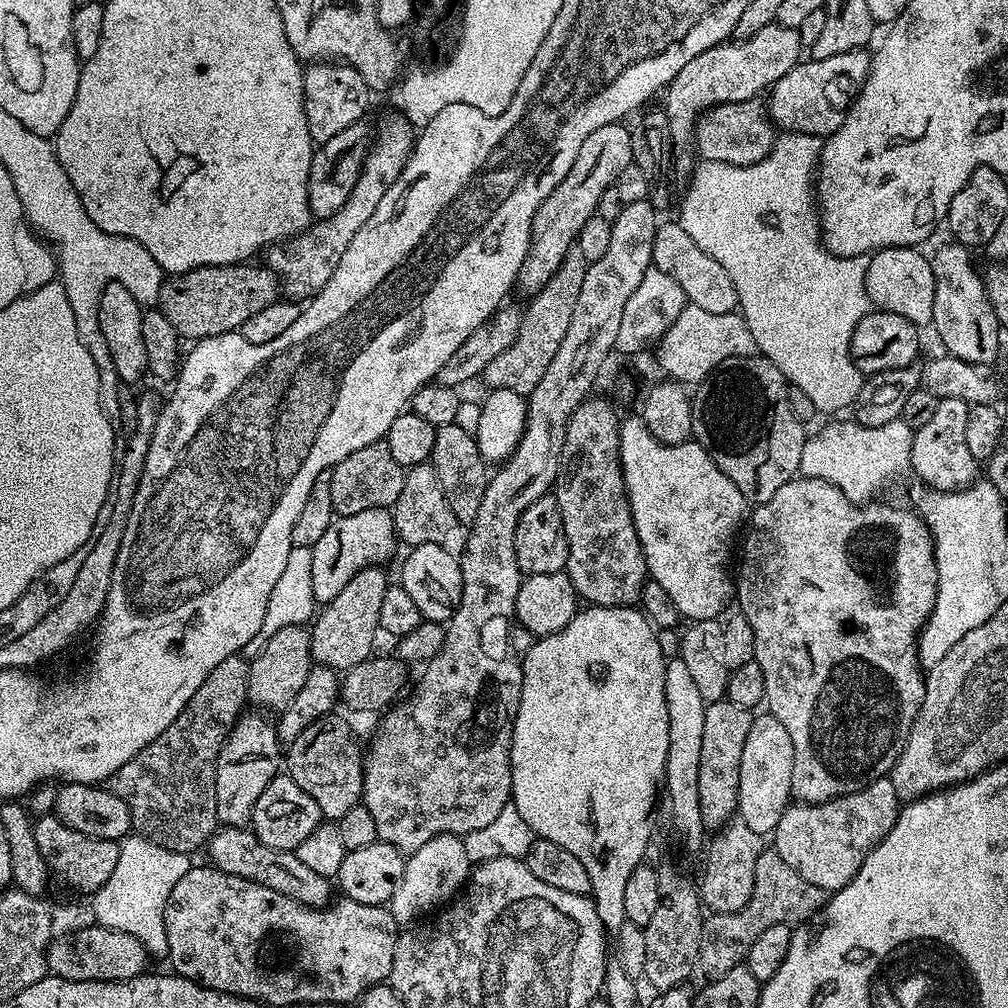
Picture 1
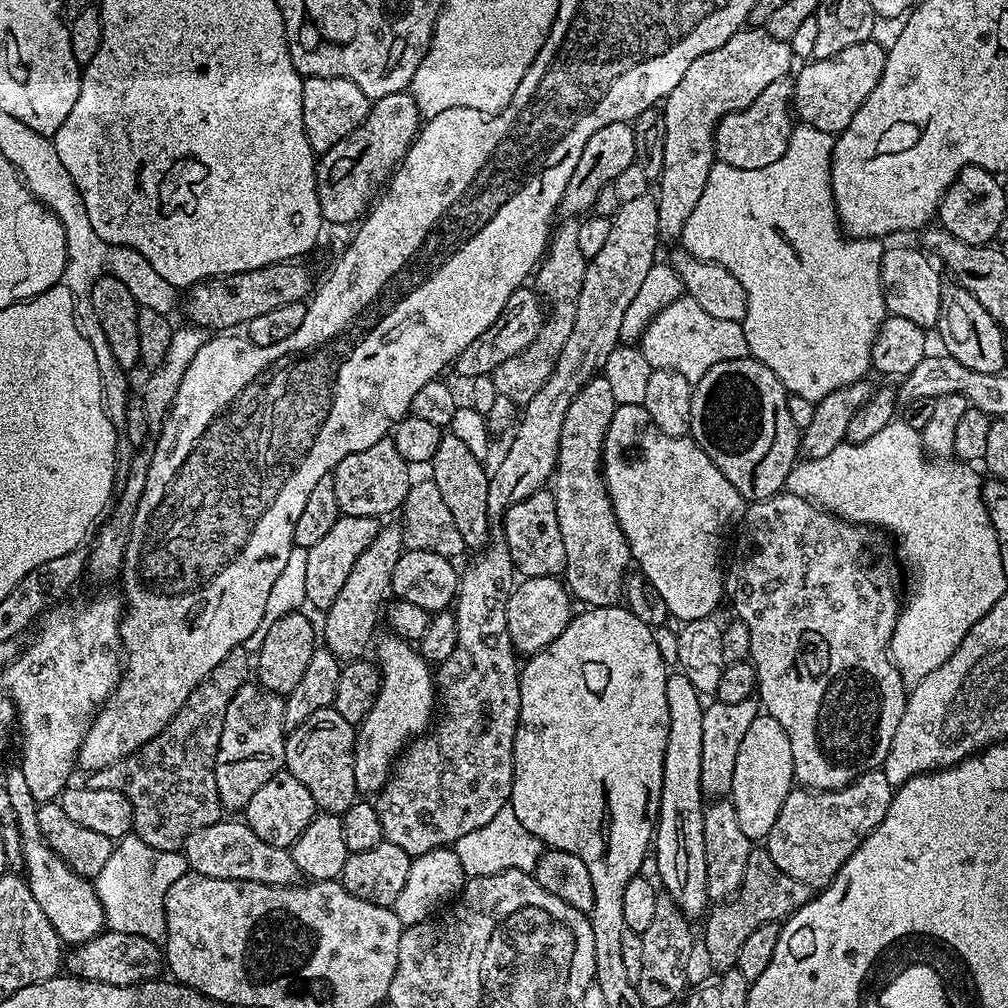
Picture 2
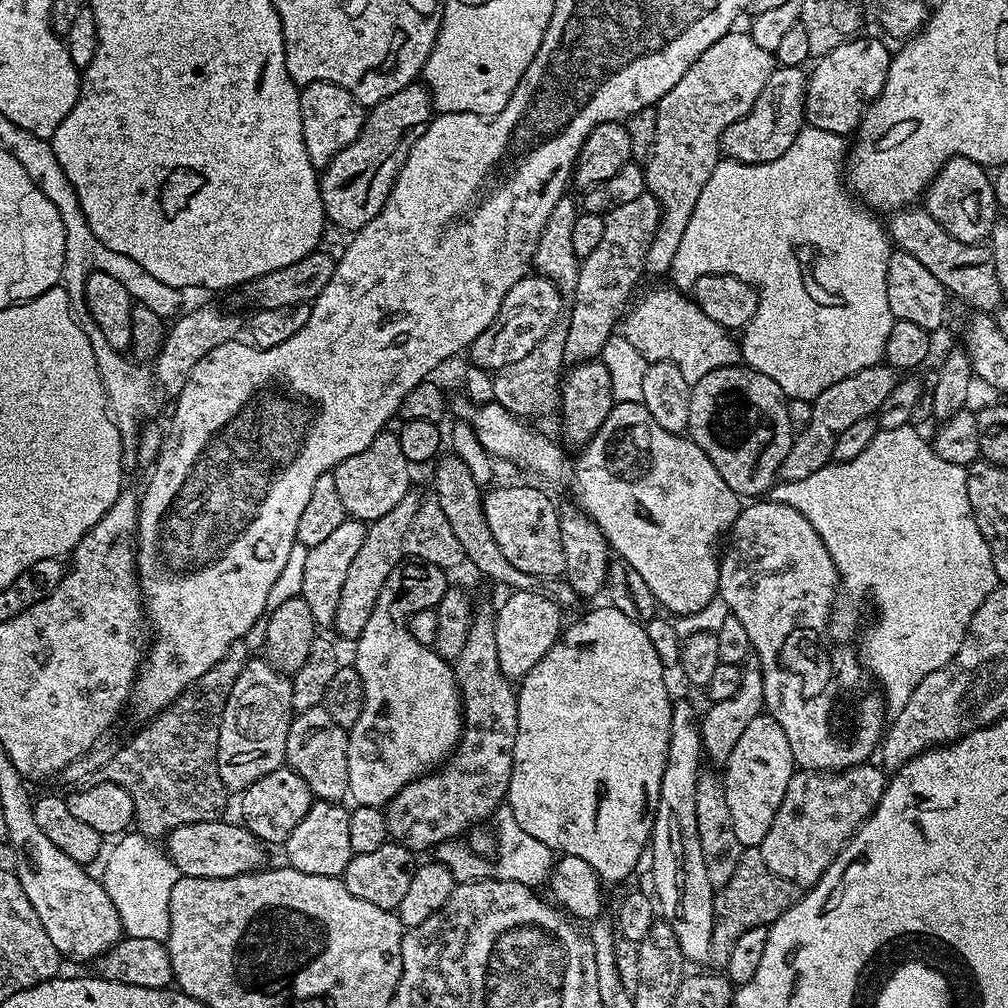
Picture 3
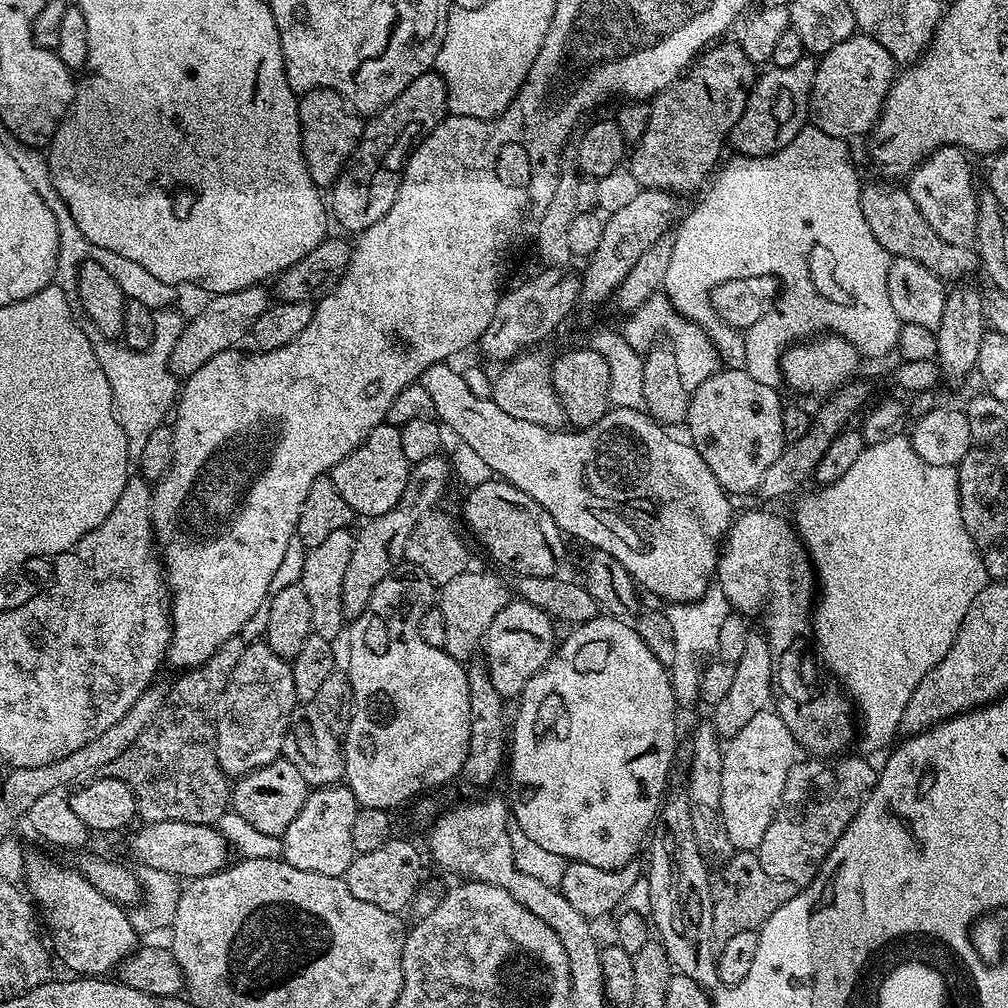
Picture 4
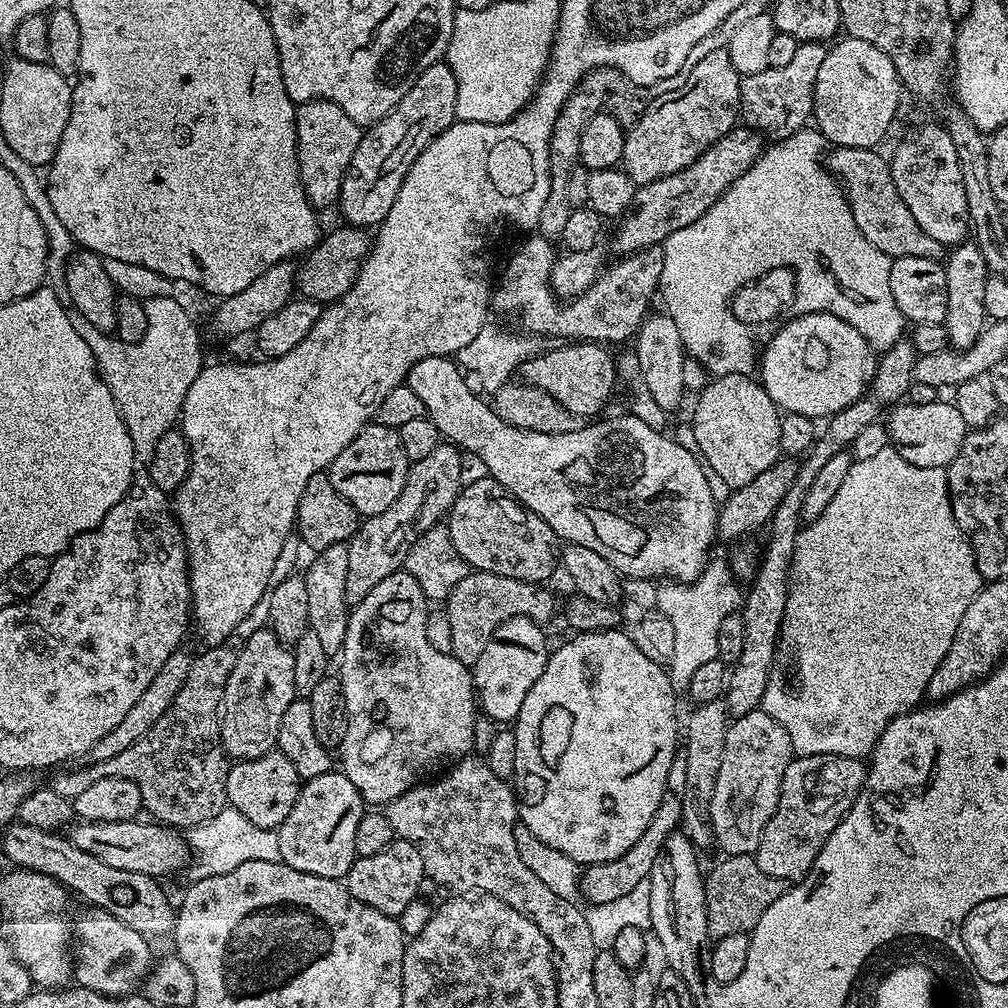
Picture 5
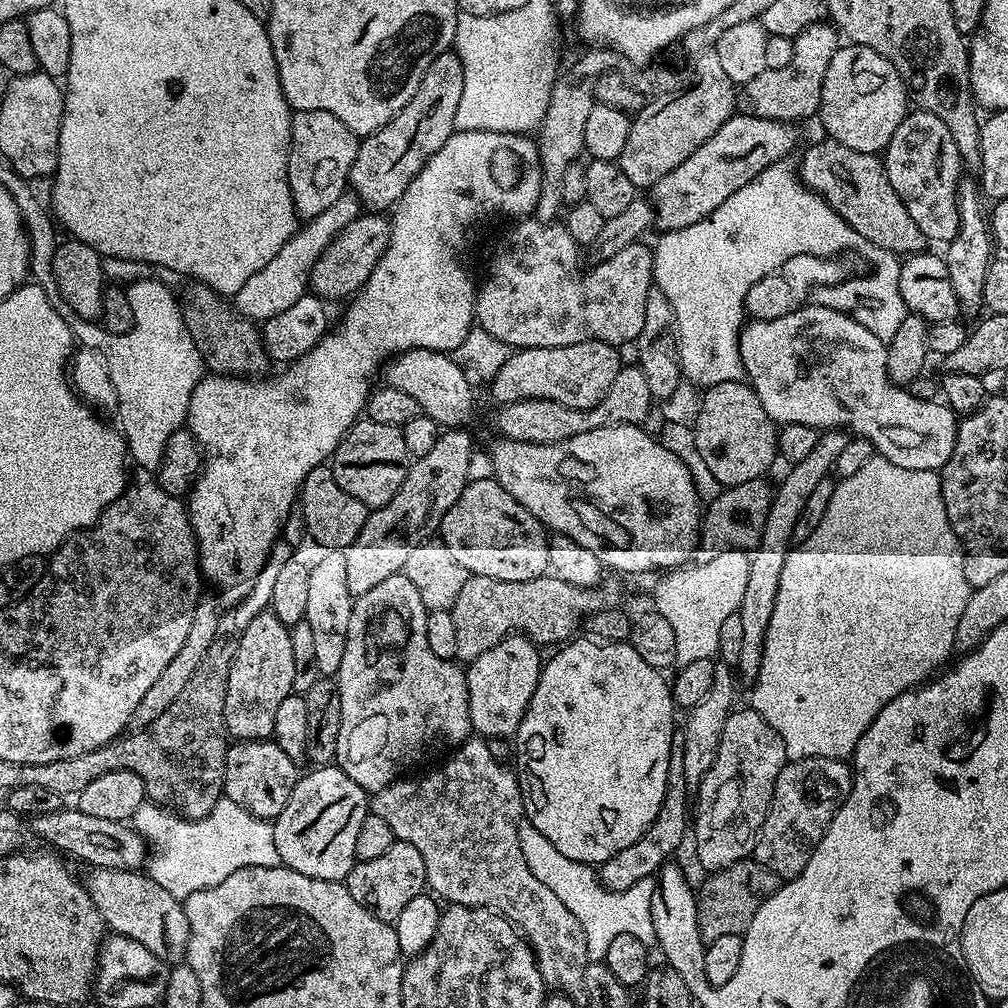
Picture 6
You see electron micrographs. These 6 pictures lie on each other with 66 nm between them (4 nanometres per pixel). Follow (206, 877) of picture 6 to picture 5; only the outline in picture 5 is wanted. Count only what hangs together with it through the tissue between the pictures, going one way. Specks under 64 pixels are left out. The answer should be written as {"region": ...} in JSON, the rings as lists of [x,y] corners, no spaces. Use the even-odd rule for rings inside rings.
{"region":[[[225,806],[208,824],[191,829],[186,839],[194,853],[190,874],[192,880],[201,880],[214,874],[226,874],[234,870],[234,866],[242,866],[242,862],[280,860],[279,835],[271,828],[254,826],[254,822],[242,818],[242,814],[238,814],[238,810],[231,806]]]}

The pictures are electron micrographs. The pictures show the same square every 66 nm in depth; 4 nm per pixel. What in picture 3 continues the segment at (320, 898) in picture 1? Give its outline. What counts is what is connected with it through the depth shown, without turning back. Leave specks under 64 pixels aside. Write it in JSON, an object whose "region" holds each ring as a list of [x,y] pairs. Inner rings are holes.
{"region":[[[221,818],[178,826],[166,837],[166,851],[181,876],[194,878],[234,878],[238,874],[259,872],[265,867],[265,845],[243,823],[227,824]]]}

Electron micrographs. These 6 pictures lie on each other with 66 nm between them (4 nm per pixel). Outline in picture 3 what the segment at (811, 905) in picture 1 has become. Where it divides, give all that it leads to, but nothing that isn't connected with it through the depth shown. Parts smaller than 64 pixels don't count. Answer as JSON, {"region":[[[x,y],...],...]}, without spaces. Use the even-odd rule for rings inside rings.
{"region":[[[759,847],[745,848],[738,862],[738,870],[721,888],[715,889],[712,898],[712,926],[710,929],[710,960],[720,966],[727,965],[730,950],[734,950],[734,942],[746,934],[746,930],[771,926],[775,920],[790,906],[800,901],[802,889],[799,884],[790,882],[778,874],[774,874],[762,862]]]}

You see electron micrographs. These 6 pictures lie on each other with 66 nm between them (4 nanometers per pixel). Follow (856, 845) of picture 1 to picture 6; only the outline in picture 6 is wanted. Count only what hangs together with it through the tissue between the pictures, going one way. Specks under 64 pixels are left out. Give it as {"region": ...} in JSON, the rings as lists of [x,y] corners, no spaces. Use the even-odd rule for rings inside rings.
{"region":[[[802,758],[789,760],[774,782],[774,794],[766,818],[756,837],[754,858],[781,881],[795,880],[806,870],[810,854],[822,842],[834,814],[852,789],[852,770],[844,760]]]}

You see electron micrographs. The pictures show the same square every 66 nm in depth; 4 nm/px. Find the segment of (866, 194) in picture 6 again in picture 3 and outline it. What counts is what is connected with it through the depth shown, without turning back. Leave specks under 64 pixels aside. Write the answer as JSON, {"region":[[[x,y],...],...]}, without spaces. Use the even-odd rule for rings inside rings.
{"region":[[[909,206],[893,211],[886,220],[886,231],[895,247],[901,252],[910,254],[942,282],[944,291],[956,296],[980,314],[992,314],[1001,307],[1005,296],[998,286],[998,274],[994,274],[992,249],[983,243],[967,244],[958,242],[938,222],[934,222],[931,214],[920,206]]]}

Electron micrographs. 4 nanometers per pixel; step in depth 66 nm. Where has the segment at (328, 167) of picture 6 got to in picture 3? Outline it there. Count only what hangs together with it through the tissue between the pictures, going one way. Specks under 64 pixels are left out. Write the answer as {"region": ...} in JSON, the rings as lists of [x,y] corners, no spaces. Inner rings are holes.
{"region":[[[305,84],[300,88],[302,138],[306,154],[317,170],[323,170],[337,154],[346,150],[364,128],[365,105],[359,104],[346,89],[337,84]]]}

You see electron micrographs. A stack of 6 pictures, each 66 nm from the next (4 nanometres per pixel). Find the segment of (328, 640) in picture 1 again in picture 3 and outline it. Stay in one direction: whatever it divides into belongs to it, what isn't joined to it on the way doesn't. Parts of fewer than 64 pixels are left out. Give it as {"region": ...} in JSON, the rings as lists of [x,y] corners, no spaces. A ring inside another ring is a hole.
{"region":[[[410,490],[402,498],[402,502],[394,506],[394,510],[389,510],[386,514],[382,514],[382,518],[371,521],[367,525],[362,538],[362,547],[358,550],[358,554],[354,554],[354,559],[350,561],[350,570],[346,573],[346,582],[342,582],[342,594],[338,598],[336,607],[335,631],[338,630],[342,635],[350,638],[362,634],[387,576],[405,559],[404,539],[414,522],[414,514],[418,510],[421,499],[421,493]]]}

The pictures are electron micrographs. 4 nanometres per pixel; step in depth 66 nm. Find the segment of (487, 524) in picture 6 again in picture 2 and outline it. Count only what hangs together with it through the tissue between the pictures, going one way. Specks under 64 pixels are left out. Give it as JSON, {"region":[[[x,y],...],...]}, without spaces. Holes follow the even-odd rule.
{"region":[[[543,488],[536,492],[536,500],[540,504],[532,504],[532,495],[528,495],[522,502],[514,503],[507,509],[502,517],[504,533],[502,533],[505,544],[510,550],[512,565],[515,571],[525,579],[530,577],[559,577],[565,568],[566,552],[562,543],[562,534],[559,536],[548,536],[548,532],[561,532],[558,527],[558,520],[552,520],[557,516],[557,504],[552,492]],[[540,532],[540,536],[536,536]],[[532,564],[552,564],[552,568],[532,568]]]}

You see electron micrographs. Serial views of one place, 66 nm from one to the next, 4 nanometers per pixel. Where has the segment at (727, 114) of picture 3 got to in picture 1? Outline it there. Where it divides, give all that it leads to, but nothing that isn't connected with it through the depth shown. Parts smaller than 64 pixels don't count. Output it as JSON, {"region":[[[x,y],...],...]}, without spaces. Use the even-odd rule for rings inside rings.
{"region":[[[778,23],[762,26],[758,34],[745,40],[733,39],[732,44],[727,43],[716,44],[710,50],[698,54],[698,58],[686,62],[686,66],[678,70],[666,89],[668,97],[662,104],[662,111],[668,116],[672,147],[676,151],[674,164],[676,160],[677,170],[684,174],[691,173],[694,167],[693,157],[688,157],[684,151],[687,148],[689,151],[696,134],[696,122],[707,108],[726,102],[757,99],[767,93],[778,82],[778,78],[782,78],[782,74],[786,74],[802,60],[799,31]]]}

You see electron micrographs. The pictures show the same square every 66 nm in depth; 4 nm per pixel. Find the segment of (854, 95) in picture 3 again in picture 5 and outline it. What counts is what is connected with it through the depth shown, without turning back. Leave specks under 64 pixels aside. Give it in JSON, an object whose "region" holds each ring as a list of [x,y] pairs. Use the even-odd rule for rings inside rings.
{"region":[[[849,35],[843,39],[837,39],[828,48],[826,58],[822,58],[818,82],[814,82],[811,119],[829,145],[876,148],[896,120],[902,93],[900,76],[894,70],[894,62],[878,46]]]}

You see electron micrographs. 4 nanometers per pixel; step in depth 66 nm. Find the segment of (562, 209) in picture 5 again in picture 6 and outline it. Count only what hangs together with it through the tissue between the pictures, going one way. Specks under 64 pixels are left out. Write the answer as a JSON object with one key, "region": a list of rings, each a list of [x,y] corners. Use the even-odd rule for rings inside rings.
{"region":[[[596,46],[588,50],[588,53],[569,72],[561,71],[557,75],[556,87],[550,94],[548,109],[538,129],[542,190],[538,194],[534,213],[535,219],[552,222],[561,215],[562,209],[565,207],[562,198],[562,178],[566,175],[566,166],[581,159],[580,156],[584,152],[584,139],[586,138],[586,122],[590,110],[598,102],[596,98],[598,78],[604,75],[606,66],[615,65],[612,64],[615,60],[618,60],[617,53]]]}

